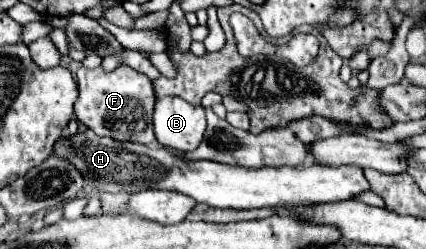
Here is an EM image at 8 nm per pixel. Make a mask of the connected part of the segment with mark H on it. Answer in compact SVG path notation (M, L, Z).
M92 130L84 134L60 138L54 154L64 158L84 174L88 182L100 182L106 192L140 192L140 190L172 190L192 196L212 208L274 208L294 204L324 204L350 200L354 194L370 190L360 166L316 166L304 164L298 168L258 168L248 170L240 166L216 164L212 160L184 162L182 154L172 154L164 146L144 146L136 142L116 142L114 138L100 138Z

